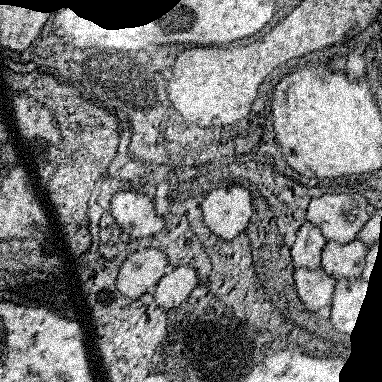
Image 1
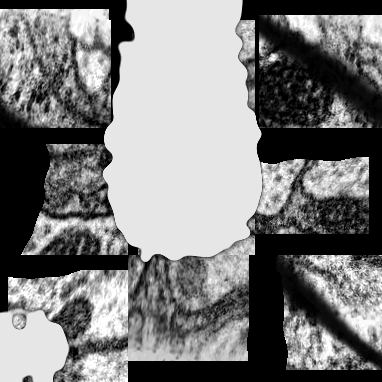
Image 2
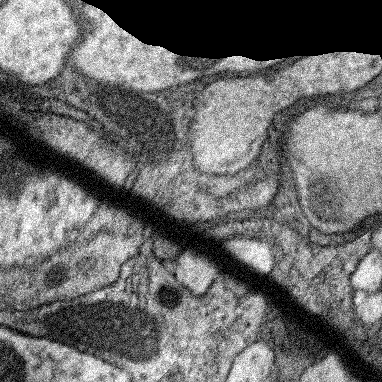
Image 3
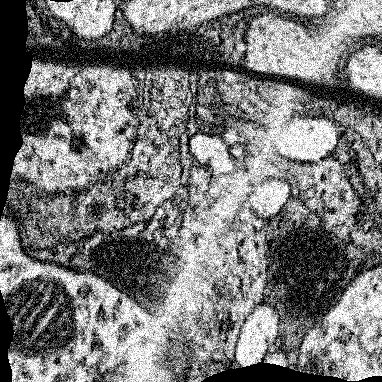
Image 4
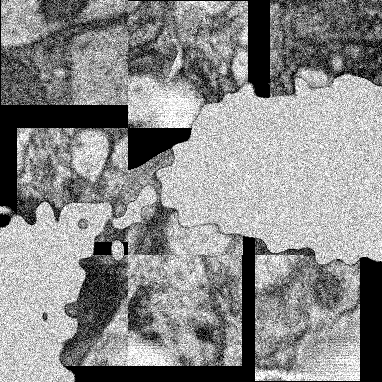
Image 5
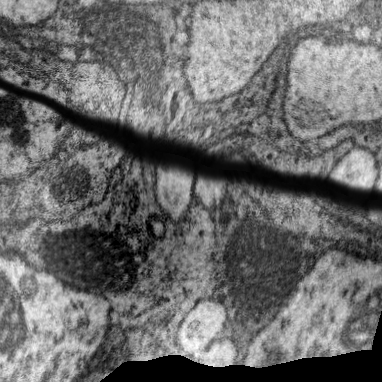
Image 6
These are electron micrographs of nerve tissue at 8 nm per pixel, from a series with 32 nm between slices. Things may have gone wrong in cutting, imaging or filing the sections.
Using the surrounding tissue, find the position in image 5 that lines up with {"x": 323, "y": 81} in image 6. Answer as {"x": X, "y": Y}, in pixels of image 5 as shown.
{"x": 205, "y": 241}

